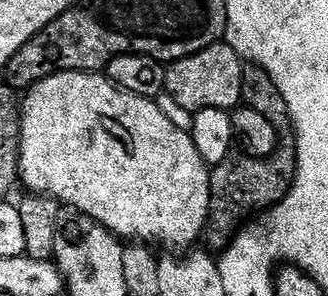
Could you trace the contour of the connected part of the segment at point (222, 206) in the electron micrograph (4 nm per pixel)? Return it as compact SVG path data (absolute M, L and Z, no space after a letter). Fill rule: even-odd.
M281 145L269 158L252 158L243 152L233 152L222 164L210 170L210 208L206 227L207 249L223 252L232 244L238 231L251 214L259 210L271 211L272 207L287 196L296 179L296 152L291 145Z

